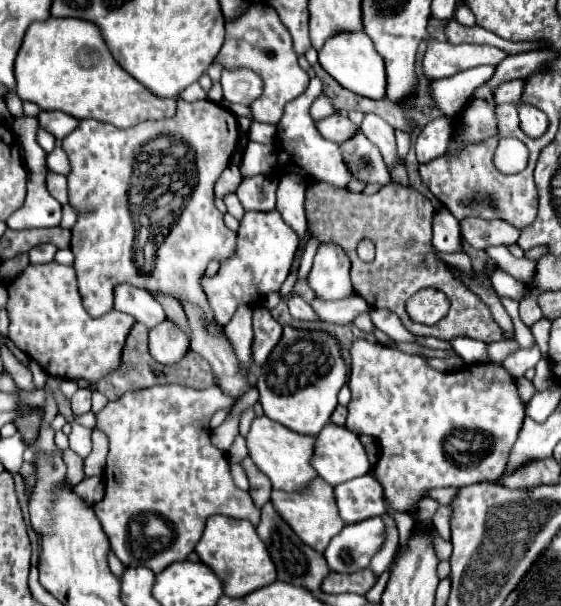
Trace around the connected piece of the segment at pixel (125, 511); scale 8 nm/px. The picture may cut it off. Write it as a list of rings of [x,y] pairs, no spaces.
[[[169,384],[133,390],[115,402],[109,402],[101,412],[97,412],[97,428],[109,436],[109,454],[103,472],[105,496],[93,506],[93,510],[111,540],[113,554],[125,566],[147,566],[159,574],[171,562],[187,560],[205,530],[207,518],[215,514],[245,518],[257,526],[259,508],[253,504],[249,492],[243,492],[235,486],[227,456],[209,440],[211,416],[217,410],[229,410],[231,406],[233,400],[225,396],[217,386],[193,390]]]

